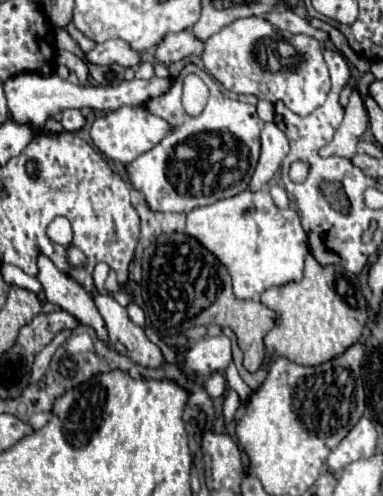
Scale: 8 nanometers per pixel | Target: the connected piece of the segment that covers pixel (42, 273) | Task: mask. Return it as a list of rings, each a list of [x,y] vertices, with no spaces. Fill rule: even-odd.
[[[41,255],[37,265],[37,279],[43,285],[47,301],[71,313],[79,323],[93,327],[97,337],[101,341],[107,341],[107,327],[103,325],[103,317],[99,315],[95,301],[87,295],[87,291],[77,281],[61,273],[47,257]]]

